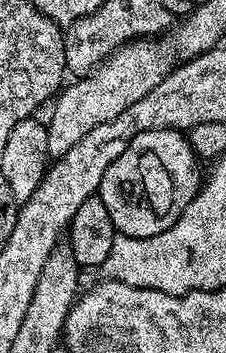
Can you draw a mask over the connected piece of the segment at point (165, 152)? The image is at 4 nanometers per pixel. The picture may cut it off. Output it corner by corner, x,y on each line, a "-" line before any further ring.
174,128
137,131
120,150
113,160
111,157
107,161
98,189
112,227
119,235
134,238
162,234
200,190
202,172
200,176
196,169
198,157
189,146
185,133

